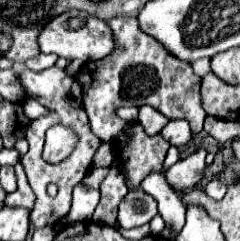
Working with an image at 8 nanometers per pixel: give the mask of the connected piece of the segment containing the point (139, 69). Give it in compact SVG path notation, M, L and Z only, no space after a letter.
M136 17L110 19L118 47L112 55L94 65L86 63L80 71L80 85L84 93L84 109L88 113L90 129L102 141L112 142L121 135L125 126L114 124L114 107L150 105L168 119L186 119L192 133L202 131L206 111L200 99L200 77L194 75L190 63L174 57L160 41L144 33Z

